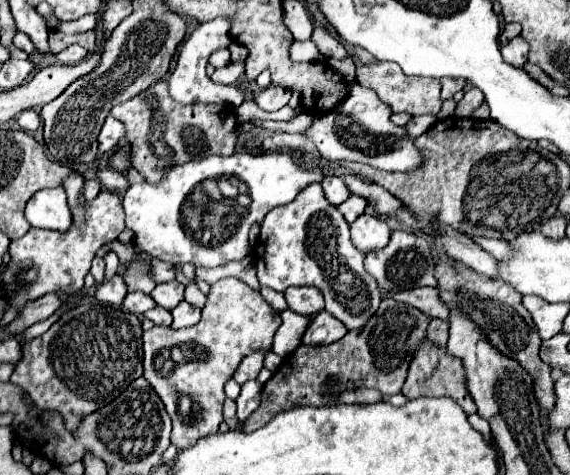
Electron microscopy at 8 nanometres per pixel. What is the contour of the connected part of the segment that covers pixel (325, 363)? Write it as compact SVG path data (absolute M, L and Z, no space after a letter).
M385 297L365 329L347 333L341 341L331 345L299 345L263 385L261 405L245 419L243 431L251 433L291 407L335 405L337 393L343 393L345 389L375 387L383 395L401 393L409 361L427 337L427 325L429 317L425 313Z

